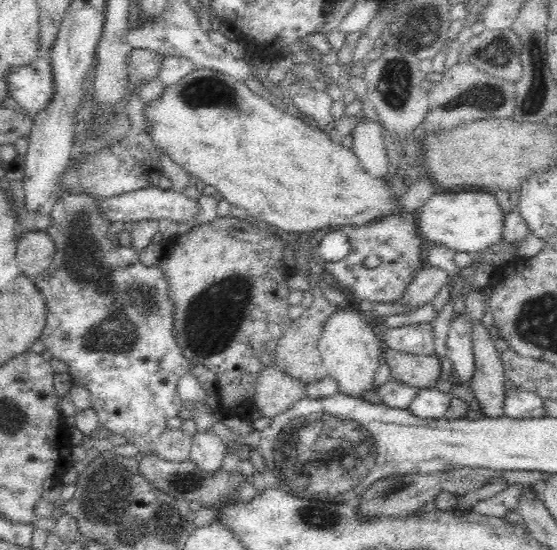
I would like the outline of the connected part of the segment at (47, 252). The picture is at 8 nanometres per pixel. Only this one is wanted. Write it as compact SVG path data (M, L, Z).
M29 231L17 241L16 259L20 270L29 278L46 271L52 264L56 247L46 231Z

